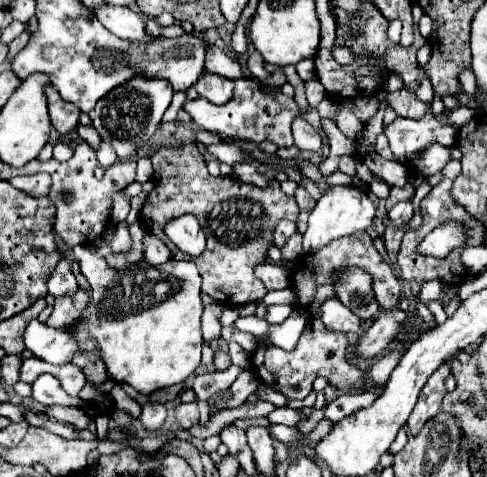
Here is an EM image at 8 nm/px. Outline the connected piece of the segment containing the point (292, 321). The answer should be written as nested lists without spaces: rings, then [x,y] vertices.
[[[295,309],[293,317],[289,317],[281,325],[269,325],[267,321],[255,319],[251,315],[251,317],[239,317],[235,321],[235,327],[241,329],[241,331],[253,333],[257,339],[269,339],[273,345],[277,345],[277,347],[281,347],[285,351],[291,351],[291,349],[297,347],[297,341],[301,337],[307,321],[309,321],[307,313]]]

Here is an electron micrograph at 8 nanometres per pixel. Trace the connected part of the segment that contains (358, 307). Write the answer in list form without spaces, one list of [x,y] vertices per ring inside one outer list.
[[[349,269],[341,275],[337,295],[357,317],[375,317],[379,313],[379,305],[371,291],[371,277],[361,269]]]

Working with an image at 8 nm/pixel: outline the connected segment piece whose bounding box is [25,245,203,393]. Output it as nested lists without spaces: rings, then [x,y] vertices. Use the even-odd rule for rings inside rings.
[[[85,245],[73,247],[73,257],[81,273],[91,285],[93,299],[87,305],[85,317],[75,325],[75,331],[51,329],[39,319],[33,319],[25,329],[25,347],[39,359],[63,365],[79,351],[99,349],[107,365],[107,373],[121,383],[129,383],[139,393],[153,393],[187,381],[201,363],[201,275],[189,261],[169,259],[153,267],[141,263],[123,271],[107,267],[105,259],[91,253]],[[107,277],[119,277],[107,283]]]

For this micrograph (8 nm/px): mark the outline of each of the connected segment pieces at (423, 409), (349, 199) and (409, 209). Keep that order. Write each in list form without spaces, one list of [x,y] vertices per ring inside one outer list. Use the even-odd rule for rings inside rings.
[[[447,361],[425,383],[425,387],[423,387],[423,391],[419,395],[419,401],[417,401],[413,413],[409,415],[409,421],[407,421],[407,425],[409,425],[413,435],[417,435],[421,431],[421,427],[425,425],[427,419],[435,417],[441,411],[441,401],[443,401],[443,397],[447,393],[445,379],[449,375],[451,375],[451,363]]]
[[[335,185],[321,195],[315,209],[311,211],[309,227],[303,233],[303,249],[305,253],[315,253],[317,249],[331,243],[333,239],[339,239],[339,237],[371,227],[373,219],[375,219],[375,207],[363,189],[353,187],[353,185]]]
[[[413,199],[401,201],[401,203],[397,203],[397,205],[389,211],[389,219],[391,219],[395,225],[403,225],[403,223],[407,223],[411,217],[413,217]]]

